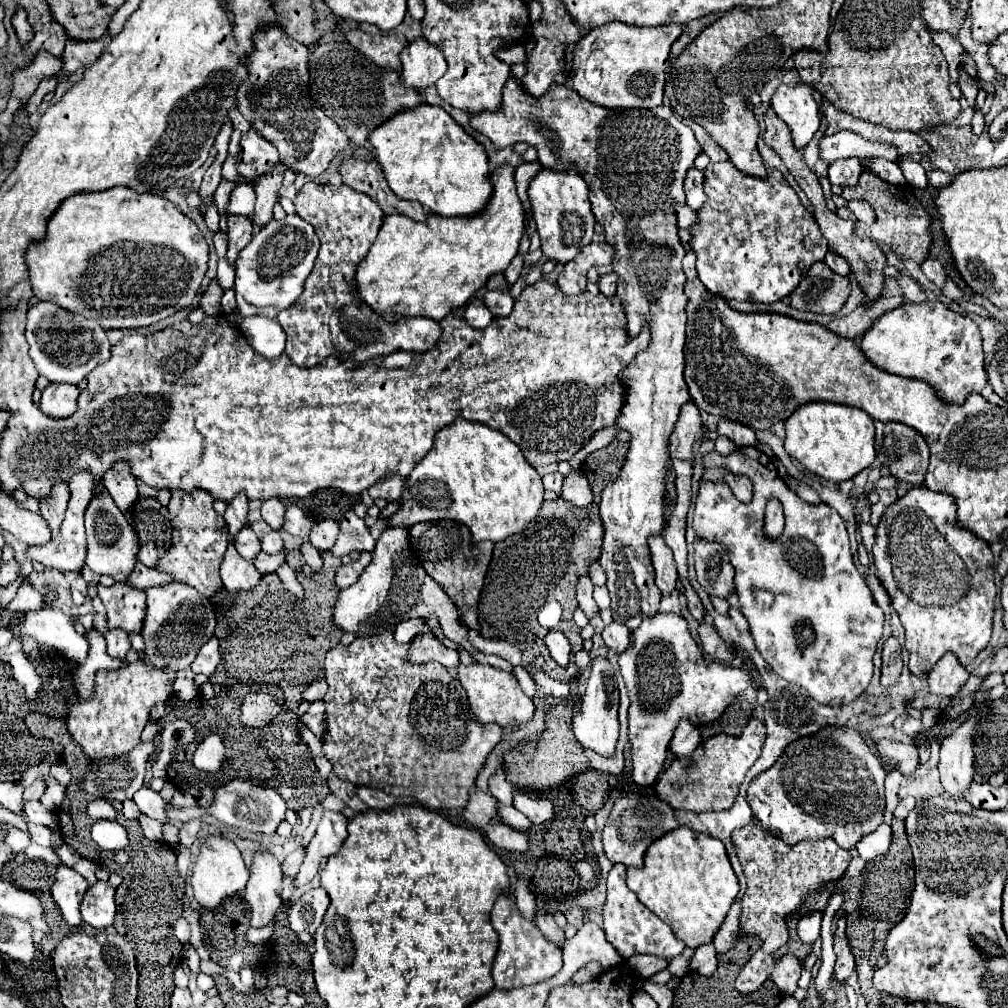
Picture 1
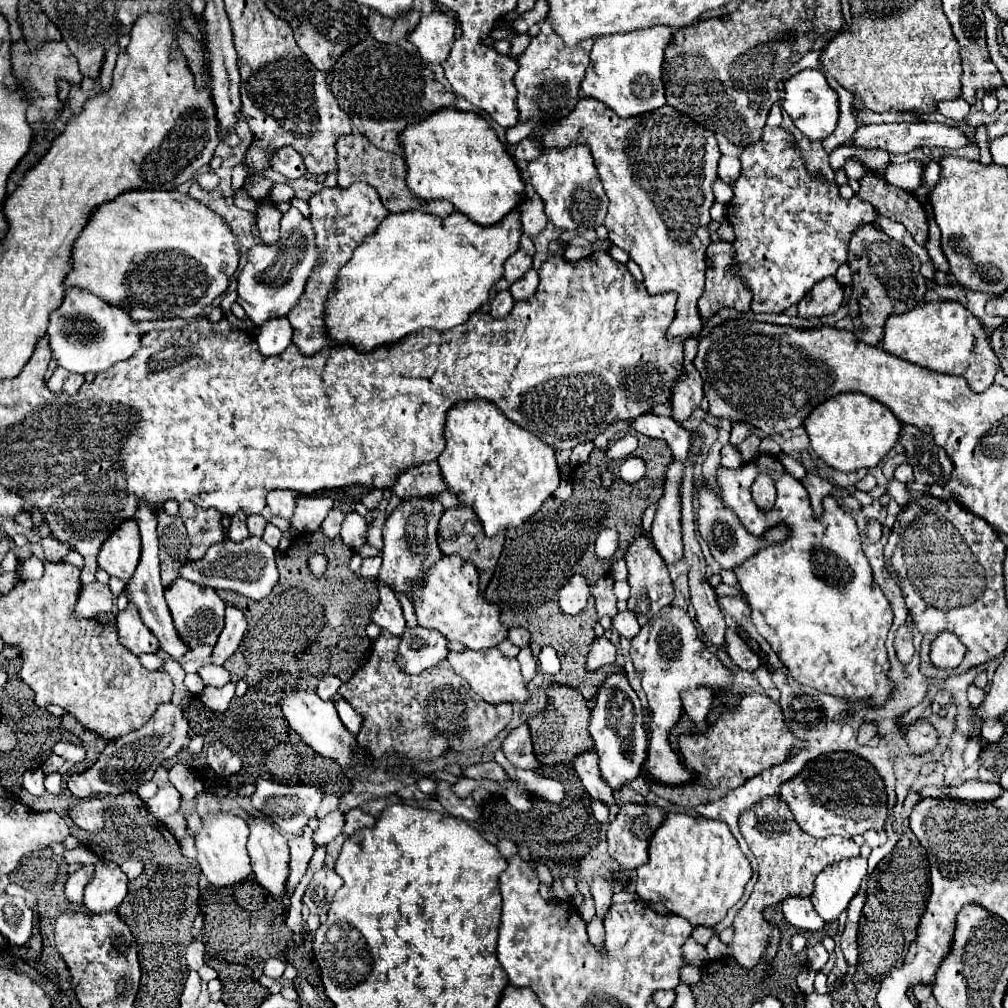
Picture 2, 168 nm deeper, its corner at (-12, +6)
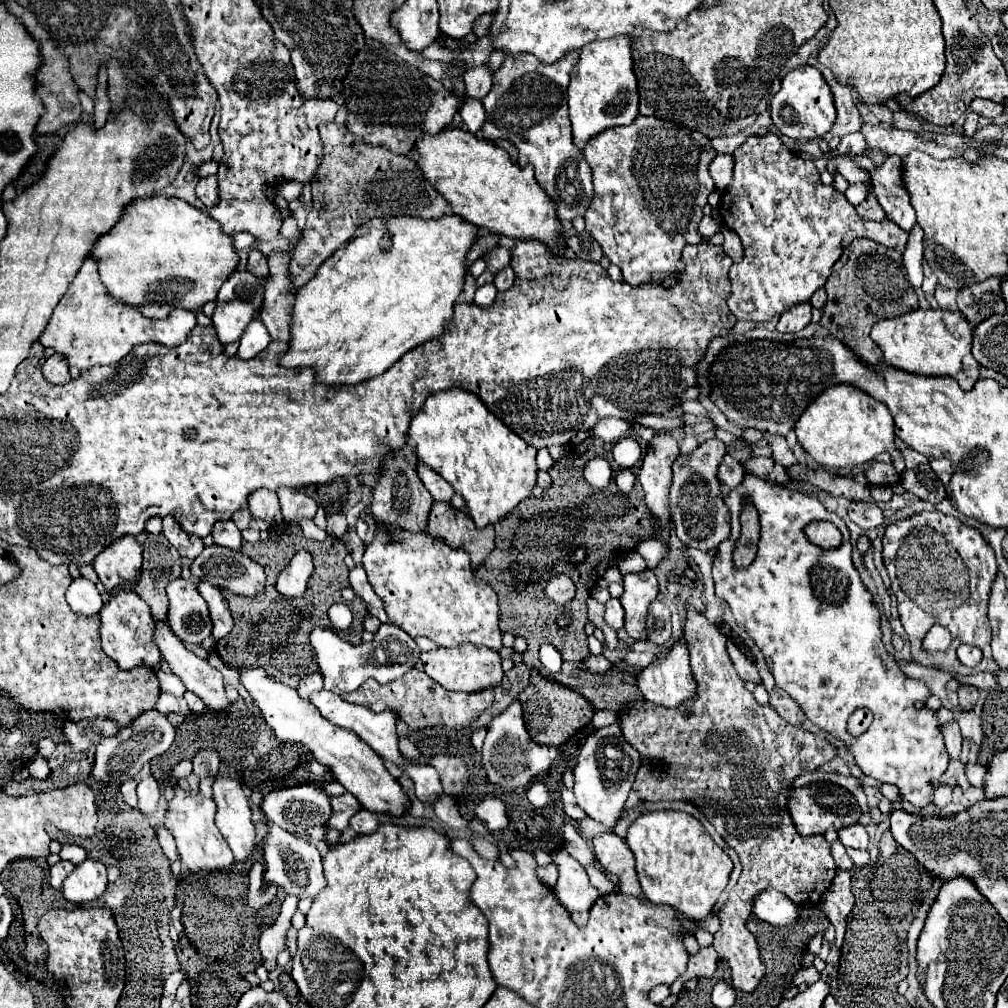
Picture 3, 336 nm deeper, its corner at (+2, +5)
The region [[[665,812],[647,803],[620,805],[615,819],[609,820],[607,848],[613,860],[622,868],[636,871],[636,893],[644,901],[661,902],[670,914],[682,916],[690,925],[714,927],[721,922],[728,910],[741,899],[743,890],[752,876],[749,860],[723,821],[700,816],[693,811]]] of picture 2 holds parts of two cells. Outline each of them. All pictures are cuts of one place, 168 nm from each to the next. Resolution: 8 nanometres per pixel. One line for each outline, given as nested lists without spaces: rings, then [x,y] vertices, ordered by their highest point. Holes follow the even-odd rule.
[[[624,803],[620,805],[619,813],[615,819],[609,820],[607,828],[607,848],[613,860],[616,860],[622,868],[636,871],[636,869],[648,862],[648,849],[650,837],[653,836],[661,822],[665,819],[666,812],[660,807],[649,806],[647,803]]]
[[[673,809],[666,812],[661,826],[650,837],[649,860],[636,869],[636,893],[644,901],[661,902],[670,914],[686,918],[690,925],[714,927],[743,896],[743,890],[752,876],[752,869],[727,824],[693,811],[679,812],[683,814],[675,814]]]

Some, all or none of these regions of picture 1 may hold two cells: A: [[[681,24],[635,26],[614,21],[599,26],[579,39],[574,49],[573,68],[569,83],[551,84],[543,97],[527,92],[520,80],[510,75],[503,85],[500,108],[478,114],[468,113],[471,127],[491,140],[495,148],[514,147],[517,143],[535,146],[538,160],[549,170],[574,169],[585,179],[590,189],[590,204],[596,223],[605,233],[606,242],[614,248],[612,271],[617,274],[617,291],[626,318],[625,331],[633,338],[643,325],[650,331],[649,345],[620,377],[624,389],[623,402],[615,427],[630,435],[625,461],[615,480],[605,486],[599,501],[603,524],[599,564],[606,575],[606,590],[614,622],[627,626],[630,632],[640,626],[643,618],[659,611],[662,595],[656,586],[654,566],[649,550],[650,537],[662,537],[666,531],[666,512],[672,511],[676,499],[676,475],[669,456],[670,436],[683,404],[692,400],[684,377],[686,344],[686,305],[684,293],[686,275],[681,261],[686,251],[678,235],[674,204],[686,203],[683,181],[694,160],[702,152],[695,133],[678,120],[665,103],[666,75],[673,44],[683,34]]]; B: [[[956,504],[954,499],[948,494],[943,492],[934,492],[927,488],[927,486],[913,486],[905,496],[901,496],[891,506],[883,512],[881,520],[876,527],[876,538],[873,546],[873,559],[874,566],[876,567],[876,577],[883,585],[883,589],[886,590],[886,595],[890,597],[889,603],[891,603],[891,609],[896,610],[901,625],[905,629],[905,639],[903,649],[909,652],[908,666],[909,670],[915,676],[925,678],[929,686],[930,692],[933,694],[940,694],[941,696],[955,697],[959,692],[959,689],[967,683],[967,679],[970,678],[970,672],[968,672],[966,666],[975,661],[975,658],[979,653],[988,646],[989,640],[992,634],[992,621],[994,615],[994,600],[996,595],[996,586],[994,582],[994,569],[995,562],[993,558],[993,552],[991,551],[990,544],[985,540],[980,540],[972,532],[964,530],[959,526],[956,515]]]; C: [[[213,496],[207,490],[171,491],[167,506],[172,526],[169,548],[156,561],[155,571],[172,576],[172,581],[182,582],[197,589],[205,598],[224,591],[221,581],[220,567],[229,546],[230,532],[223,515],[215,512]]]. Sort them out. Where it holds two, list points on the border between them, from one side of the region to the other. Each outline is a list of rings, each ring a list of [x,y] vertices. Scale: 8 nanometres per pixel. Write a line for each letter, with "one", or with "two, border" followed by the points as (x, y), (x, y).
A: two, border (570, 83), (581, 96), (605, 107), (650, 108), (657, 107), (664, 102)
B: two, border (965, 666), (952, 651), (947, 651), (924, 675), (925, 677)
C: one

